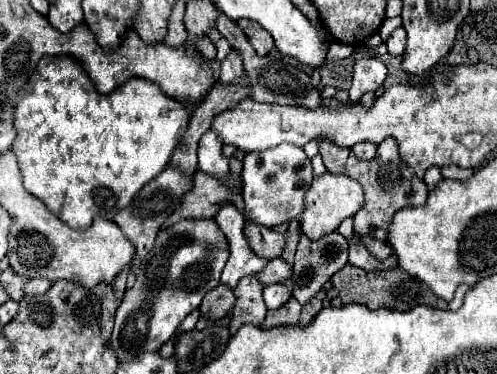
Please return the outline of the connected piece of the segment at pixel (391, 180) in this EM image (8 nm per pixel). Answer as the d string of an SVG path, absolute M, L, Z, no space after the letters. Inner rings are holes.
M320 139L320 155L324 159L324 165L330 173L348 173L350 177L358 179L360 185L364 187L364 205L360 207L360 211L354 215L354 231L358 235L372 235L380 241L386 241L388 237L388 223L392 219L392 215L406 207L406 205L424 205L426 197L428 197L428 189L426 183L416 177L416 173L412 173L412 169L408 169L408 165L404 165L400 153L398 153L398 143L394 139L384 139L378 145L378 157L374 157L372 161L360 161L356 157L352 157L350 149L338 147L328 139Z

